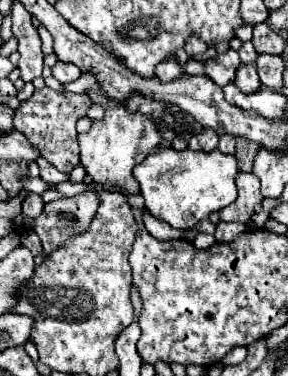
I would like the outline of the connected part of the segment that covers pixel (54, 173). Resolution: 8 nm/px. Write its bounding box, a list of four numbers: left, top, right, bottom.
[39,159,69,184]

